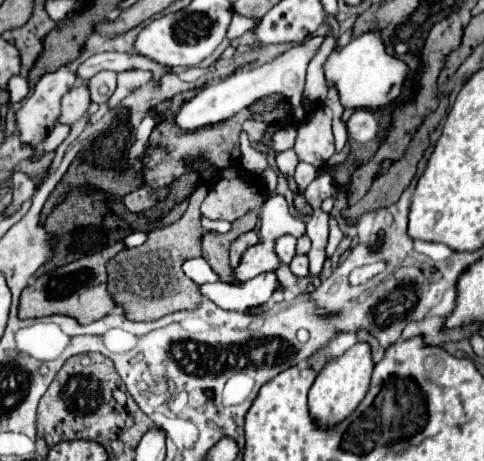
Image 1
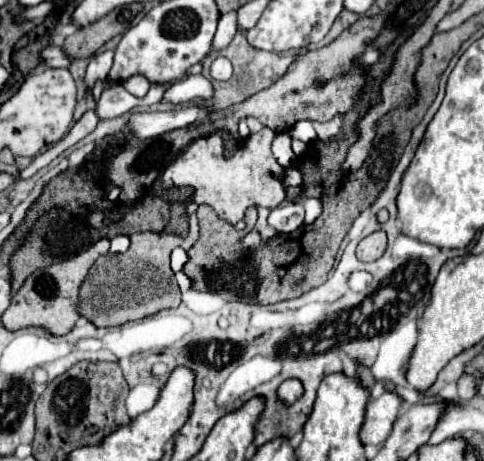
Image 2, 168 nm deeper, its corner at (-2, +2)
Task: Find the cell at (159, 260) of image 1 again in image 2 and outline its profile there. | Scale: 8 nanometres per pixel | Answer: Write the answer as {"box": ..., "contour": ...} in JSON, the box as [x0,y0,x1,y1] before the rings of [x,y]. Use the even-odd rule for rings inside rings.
{"box":[77,215,199,327],"contour":[[[189,215],[189,233],[187,237],[171,235],[171,233],[133,233],[131,245],[121,255],[103,255],[89,269],[85,281],[79,289],[77,313],[87,317],[95,327],[117,327],[129,321],[139,321],[143,317],[155,315],[163,309],[177,307],[181,303],[177,281],[169,267],[169,253],[175,247],[183,247],[185,251],[197,241],[199,223],[197,215]]]}

